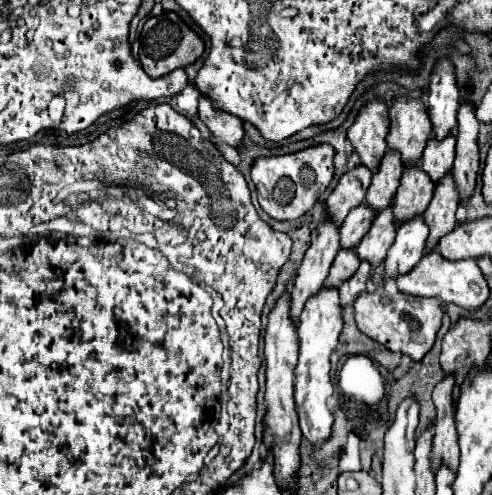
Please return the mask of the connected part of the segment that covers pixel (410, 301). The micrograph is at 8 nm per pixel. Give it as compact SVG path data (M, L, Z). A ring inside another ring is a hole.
M380 287L374 293L360 293L354 303L354 315L358 329L370 339L384 345L388 351L408 355L412 361L420 361L434 345L436 333L442 325L442 303L436 299L424 297L408 297L404 293L390 295Z

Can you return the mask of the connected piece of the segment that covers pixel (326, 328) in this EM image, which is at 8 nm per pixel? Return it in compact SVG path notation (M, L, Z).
M320 289L318 295L308 299L298 323L298 341L300 355L296 365L296 381L294 381L294 401L300 417L300 429L304 439L318 447L330 439L334 415L328 409L328 397L334 393L330 383L330 353L338 345L338 337L342 333L342 317L338 305L338 289Z

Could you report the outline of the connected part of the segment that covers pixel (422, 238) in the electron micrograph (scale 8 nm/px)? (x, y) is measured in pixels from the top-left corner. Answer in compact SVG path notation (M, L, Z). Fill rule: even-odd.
M414 217L412 221L400 225L396 231L396 241L388 249L388 257L384 259L382 279L396 279L398 275L408 273L424 255L428 239L428 227L422 217Z

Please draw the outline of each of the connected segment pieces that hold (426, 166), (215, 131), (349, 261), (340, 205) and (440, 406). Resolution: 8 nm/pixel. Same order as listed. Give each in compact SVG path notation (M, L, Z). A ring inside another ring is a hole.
M448 135L444 141L436 141L430 139L424 155L422 155L422 165L420 169L424 169L424 173L428 173L428 177L432 179L432 183L438 183L450 169L454 163L454 135Z
M200 97L198 105L200 119L206 123L206 127L212 131L212 135L218 137L218 143L226 147L240 149L244 139L244 123L228 113L220 113L212 107L212 103L206 97Z
M342 249L338 251L334 263L332 263L332 269L330 269L330 275L326 277L326 285L342 285L344 281L348 281L348 277L352 277L352 273L356 273L360 261L356 257L356 251L354 249Z
M362 165L346 171L326 199L326 219L332 219L336 225L340 225L350 209L362 205L370 187L370 177L372 173Z
M444 377L432 391L432 401L436 405L436 423L434 423L434 439L432 439L432 473L440 465L448 465L448 469L458 469L458 435L456 435L456 419L452 405L452 387L454 377Z

